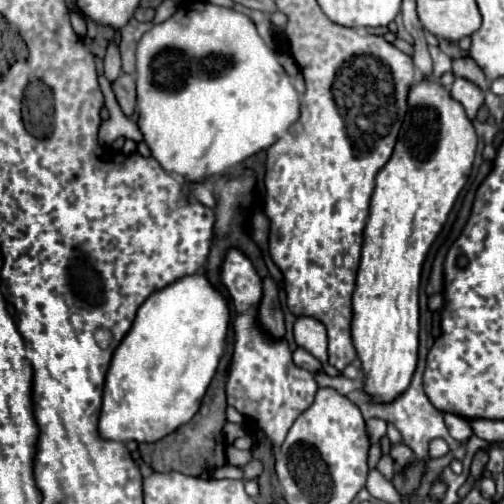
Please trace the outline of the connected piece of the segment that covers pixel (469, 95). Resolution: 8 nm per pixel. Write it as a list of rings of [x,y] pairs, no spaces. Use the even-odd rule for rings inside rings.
[[[455,78],[453,86],[451,86],[451,96],[465,106],[465,112],[471,120],[475,118],[477,110],[485,102],[485,94],[481,92],[481,88],[477,88],[477,84],[473,84],[465,78]]]

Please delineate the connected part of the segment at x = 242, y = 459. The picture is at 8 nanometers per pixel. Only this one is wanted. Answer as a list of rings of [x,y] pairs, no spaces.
[[[232,445],[227,448],[228,463],[235,466],[245,466],[252,459],[252,450],[238,450]]]

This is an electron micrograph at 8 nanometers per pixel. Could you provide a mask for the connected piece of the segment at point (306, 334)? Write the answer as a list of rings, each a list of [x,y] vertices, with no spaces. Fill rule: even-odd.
[[[297,318],[293,328],[295,342],[313,354],[321,364],[327,364],[327,330],[315,318]]]

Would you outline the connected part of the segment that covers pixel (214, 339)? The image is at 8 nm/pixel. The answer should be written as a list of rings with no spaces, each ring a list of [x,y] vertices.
[[[205,272],[181,276],[169,286],[153,292],[137,310],[133,328],[125,334],[125,340],[121,340],[111,358],[103,390],[103,410],[99,418],[101,438],[119,442],[157,442],[177,430],[181,424],[189,422],[199,410],[201,398],[215,376],[219,358],[223,356],[229,320],[229,302],[209,282]]]

